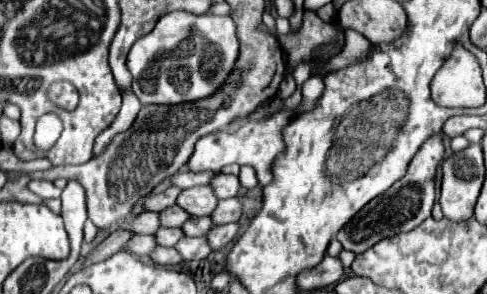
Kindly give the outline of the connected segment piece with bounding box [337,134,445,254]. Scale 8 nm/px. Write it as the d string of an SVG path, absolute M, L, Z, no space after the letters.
M433 134L411 160L407 174L401 180L397 180L385 194L371 200L371 204L367 204L361 212L357 212L353 220L339 230L337 240L343 244L343 248L355 254L361 254L373 244L377 244L379 240L391 238L399 232L409 232L417 228L425 218L429 218L435 202L435 172L437 172L437 166L443 162L443 156L445 156L443 136Z

